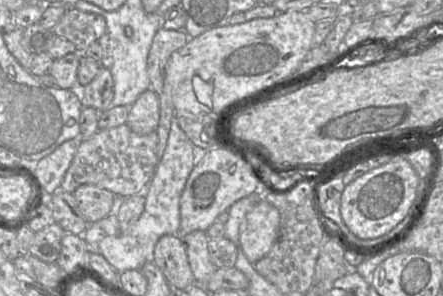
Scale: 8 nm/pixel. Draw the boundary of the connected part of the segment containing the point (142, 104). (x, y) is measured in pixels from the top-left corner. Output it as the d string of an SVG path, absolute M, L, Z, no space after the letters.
M149 88L130 106L126 125L136 134L146 135L157 130L159 119L159 99Z

